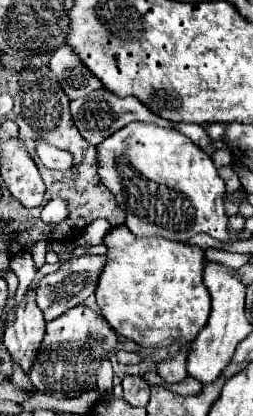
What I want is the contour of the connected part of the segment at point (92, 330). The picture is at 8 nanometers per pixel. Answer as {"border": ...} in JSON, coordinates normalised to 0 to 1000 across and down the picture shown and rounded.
{"border":[[[316,731],[182,779],[182,808],[119,894],[119,913],[134,933],[174,947],[316,952],[324,942],[379,933],[379,880],[395,865],[435,856],[458,832],[466,808],[435,779],[372,745]]]}

